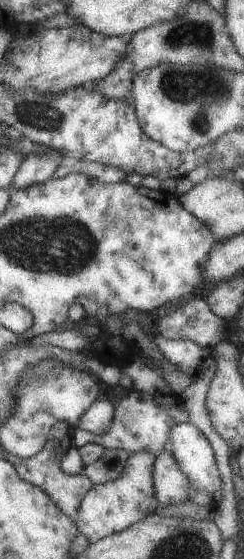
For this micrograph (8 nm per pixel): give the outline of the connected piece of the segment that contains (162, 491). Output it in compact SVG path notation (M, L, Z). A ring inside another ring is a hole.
M171 451L161 452L152 467L154 494L159 503L185 503L192 492L192 483L181 471Z

